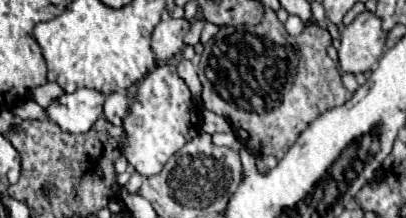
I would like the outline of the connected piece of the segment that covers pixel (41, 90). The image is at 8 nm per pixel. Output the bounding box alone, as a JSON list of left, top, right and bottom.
[29,83,55,107]

